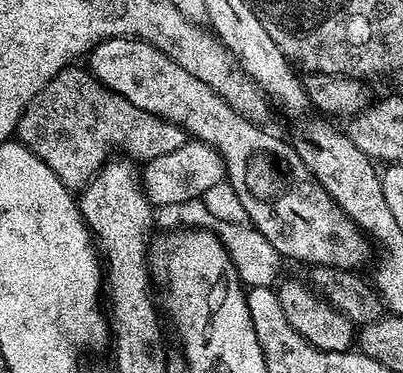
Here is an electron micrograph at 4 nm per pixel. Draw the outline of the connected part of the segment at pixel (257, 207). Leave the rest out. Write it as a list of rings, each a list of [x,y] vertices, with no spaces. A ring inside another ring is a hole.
[[[104,39],[88,52],[86,67],[102,85],[126,97],[130,105],[138,105],[138,109],[146,113],[154,113],[159,119],[178,124],[193,140],[211,146],[224,161],[226,181],[234,189],[234,193],[238,193],[238,201],[242,201],[247,222],[259,230],[285,260],[297,259],[300,263],[314,263],[317,268],[337,267],[351,271],[360,269],[368,258],[373,258],[374,247],[368,236],[353,219],[342,213],[342,209],[330,197],[330,193],[322,189],[319,181],[312,178],[310,169],[306,169],[302,157],[298,157],[295,146],[289,140],[287,143],[286,140],[271,135],[264,131],[268,129],[251,123],[246,117],[230,109],[230,105],[226,105],[226,101],[222,101],[222,97],[218,97],[218,93],[214,93],[214,89],[206,85],[206,81],[200,81],[193,74],[186,73],[186,69],[170,61],[170,57],[154,49],[154,45],[140,39]]]

